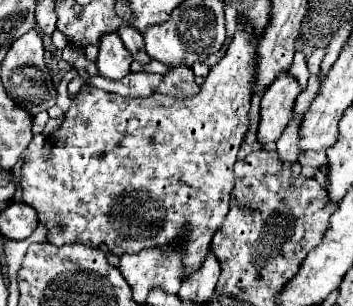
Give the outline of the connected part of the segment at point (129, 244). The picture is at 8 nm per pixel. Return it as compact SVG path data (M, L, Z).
M238 25L232 43L226 49L226 55L212 67L210 75L206 77L206 81L200 87L200 93L190 99L170 99L160 93L154 93L152 97L144 97L144 99L132 99L132 97L118 97L116 93L106 93L88 83L82 85L82 89L72 99L72 105L64 115L64 123L58 127L58 131L54 131L52 135L46 137L46 139L64 139L64 145L56 143L56 141L52 141L52 143L48 141L42 149L26 155L24 165L22 165L20 187L22 187L24 203L36 209L40 223L48 229L48 241L54 245L64 245L64 243L84 243L90 247L106 245L108 251L118 257L124 253L140 253L142 249L148 249L148 247L166 247L166 245L180 243L182 265L184 265L182 277L188 277L188 273L196 271L208 255L212 235L218 231L218 225L222 225L222 221L228 213L228 199L230 199L230 191L234 187L234 169L232 167L236 163L236 153L240 149L240 143L244 141L244 135L248 131L248 109L250 109L252 83L254 83L254 71L256 71L256 61L254 61L256 41L258 39L250 25Z

